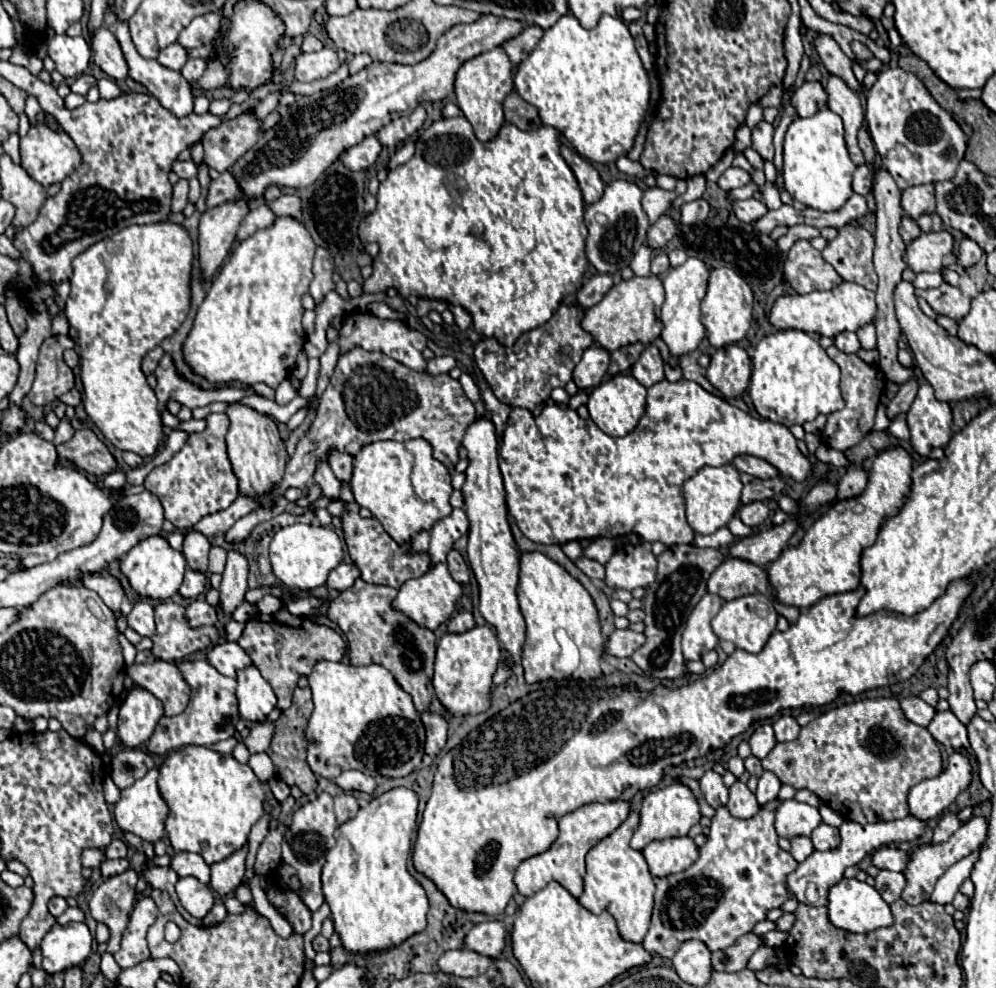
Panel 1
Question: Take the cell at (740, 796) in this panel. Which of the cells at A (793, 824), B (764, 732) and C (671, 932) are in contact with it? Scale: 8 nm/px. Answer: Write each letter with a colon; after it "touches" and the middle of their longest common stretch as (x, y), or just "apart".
A: apart
B: apart
C: touches (741, 818)

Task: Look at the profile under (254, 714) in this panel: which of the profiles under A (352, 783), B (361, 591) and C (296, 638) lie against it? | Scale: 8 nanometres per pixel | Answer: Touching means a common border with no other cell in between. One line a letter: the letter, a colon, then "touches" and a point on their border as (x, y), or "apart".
A: apart
B: apart
C: touches (267, 682)

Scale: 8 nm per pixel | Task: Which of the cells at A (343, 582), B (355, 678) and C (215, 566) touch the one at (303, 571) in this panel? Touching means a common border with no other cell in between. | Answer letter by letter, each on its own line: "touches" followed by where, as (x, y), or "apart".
A: touches (331, 571)
B: apart
C: apart

